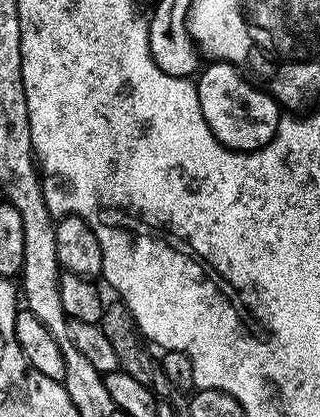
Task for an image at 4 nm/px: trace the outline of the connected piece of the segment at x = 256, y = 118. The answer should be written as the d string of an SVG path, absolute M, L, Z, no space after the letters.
M215 60L209 61L207 65L199 71L195 84L198 100L202 104L202 116L206 116L206 124L210 128L210 132L214 132L216 139L231 150L247 152L260 150L266 144L270 144L270 140L276 135L276 129L282 117L280 103L267 90L245 77L239 66Z

